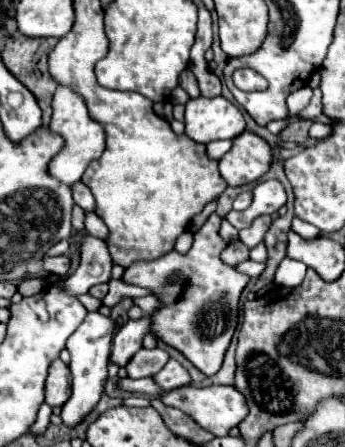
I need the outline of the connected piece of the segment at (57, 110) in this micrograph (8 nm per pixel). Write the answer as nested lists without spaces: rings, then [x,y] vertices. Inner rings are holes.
[[[59,86],[57,92],[55,92],[55,98],[53,98],[53,118],[51,118],[49,128],[65,138],[65,146],[51,160],[49,172],[51,172],[53,178],[57,178],[63,184],[71,186],[71,184],[81,180],[81,176],[83,176],[85,168],[89,166],[89,162],[97,160],[103,154],[103,150],[105,150],[105,130],[99,126],[99,122],[95,122],[89,116],[83,98],[77,92],[71,92],[71,88],[67,88],[67,86]]]

